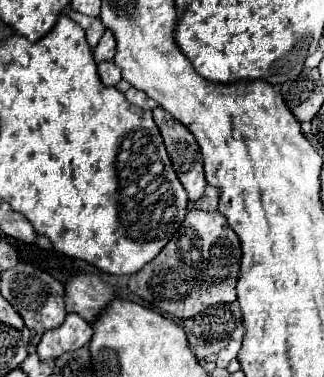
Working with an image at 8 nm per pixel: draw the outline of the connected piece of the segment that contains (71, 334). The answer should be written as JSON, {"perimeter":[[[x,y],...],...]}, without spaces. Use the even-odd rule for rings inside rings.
{"perimeter":[[[67,314],[59,330],[51,330],[41,336],[41,342],[37,346],[37,356],[41,360],[57,358],[65,352],[73,352],[85,346],[91,340],[91,336],[93,328],[89,322],[85,322],[79,314]]]}

